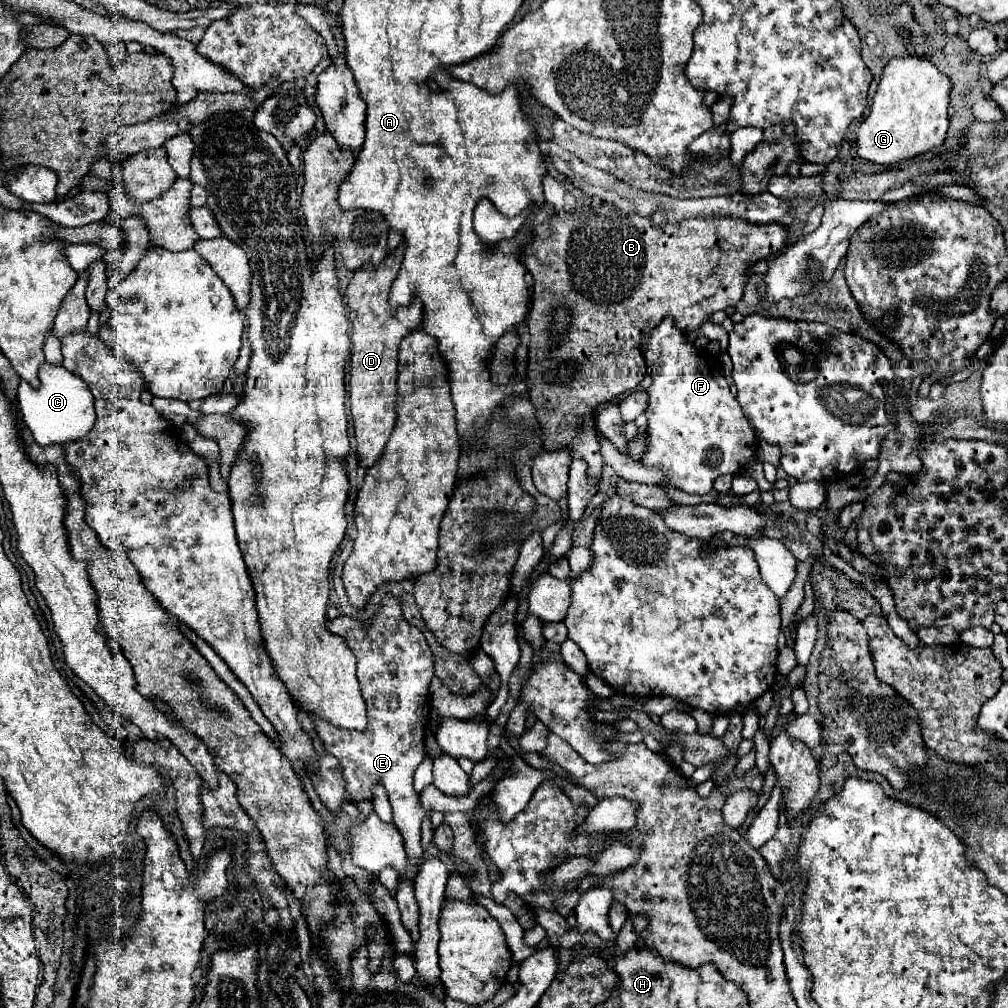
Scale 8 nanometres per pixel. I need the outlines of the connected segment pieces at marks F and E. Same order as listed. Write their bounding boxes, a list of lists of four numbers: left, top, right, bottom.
[[639,316,757,494],[315,596,433,868]]

